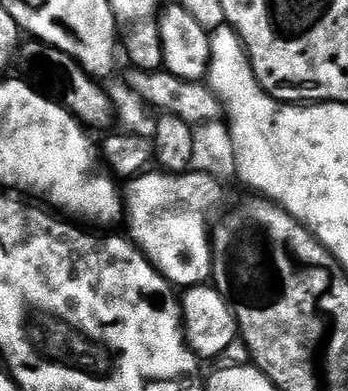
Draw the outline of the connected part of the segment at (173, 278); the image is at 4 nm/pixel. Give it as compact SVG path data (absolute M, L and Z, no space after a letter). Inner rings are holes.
M148 170L142 176L134 176L132 180L126 181L125 225L127 224L128 228L126 231L135 247L142 250L144 258L176 289L186 290L203 286L211 280L213 221L220 215L223 188L225 188L224 181L194 170L185 172Z

